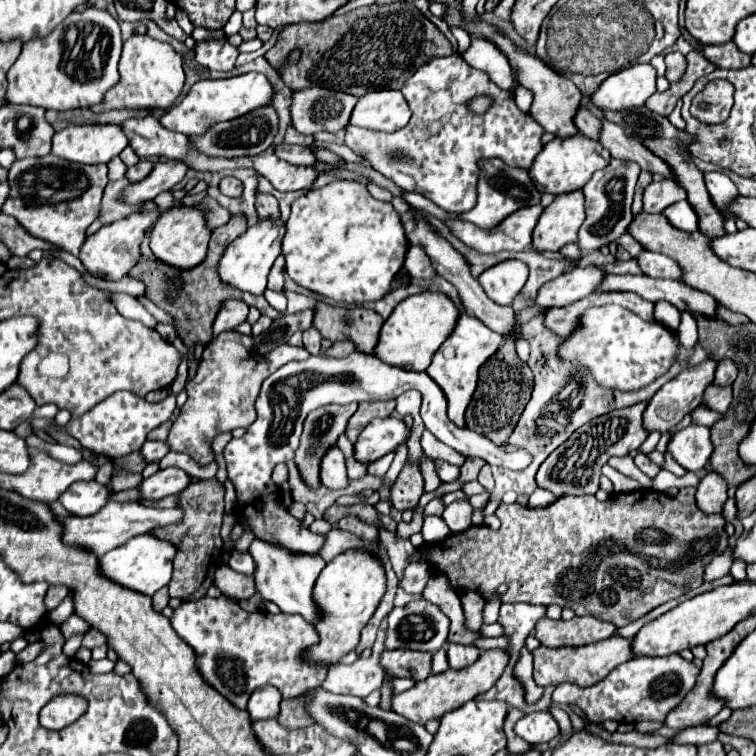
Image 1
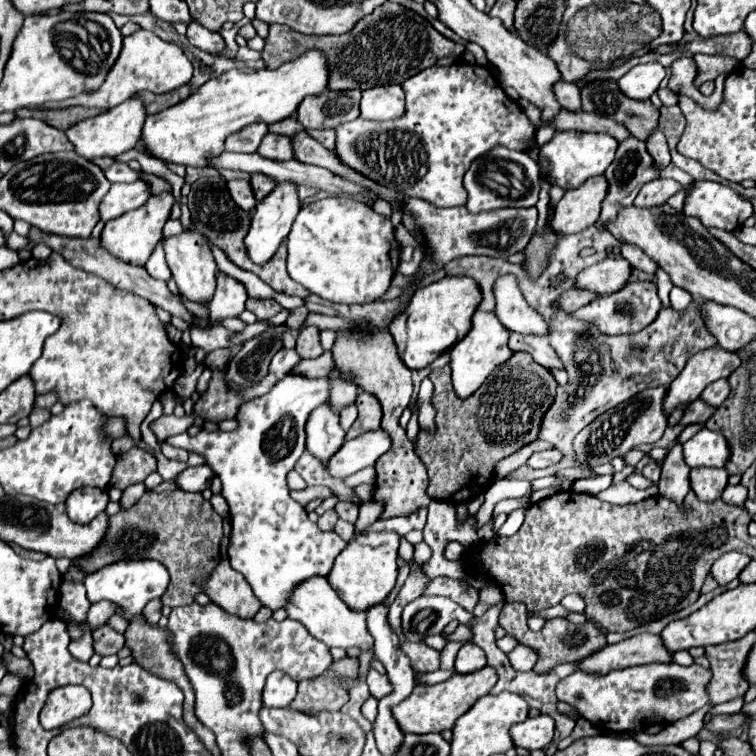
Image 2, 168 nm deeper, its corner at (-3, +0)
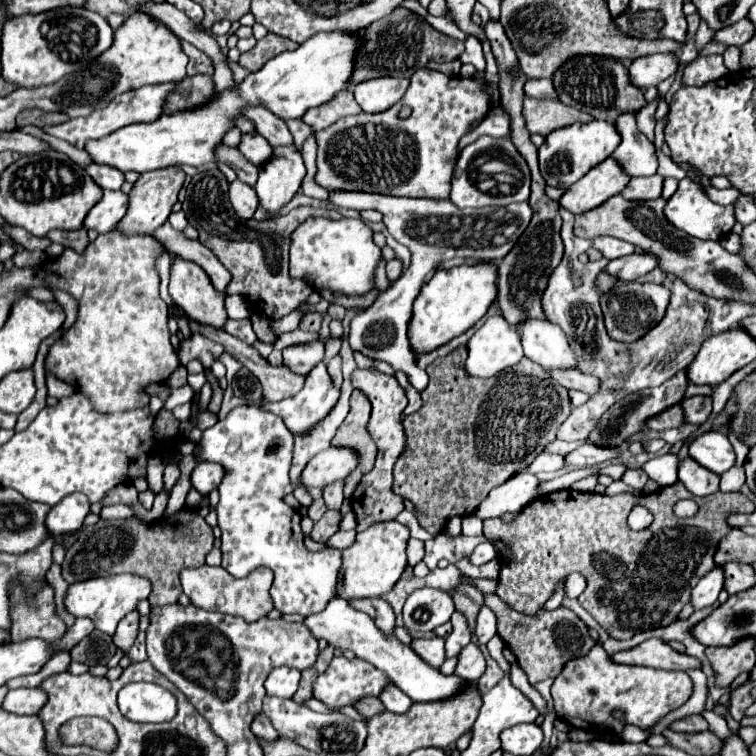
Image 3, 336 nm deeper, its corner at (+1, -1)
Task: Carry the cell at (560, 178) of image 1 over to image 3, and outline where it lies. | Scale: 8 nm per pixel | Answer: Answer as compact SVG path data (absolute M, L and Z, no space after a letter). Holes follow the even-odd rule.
M592 120L588 124L572 124L566 128L558 128L556 132L548 134L544 144L538 148L540 156L540 172L548 186L556 188L570 188L574 182L578 182L586 172L590 172L594 166L604 162L612 150L620 144L620 136L616 134L614 126L608 126L608 122Z

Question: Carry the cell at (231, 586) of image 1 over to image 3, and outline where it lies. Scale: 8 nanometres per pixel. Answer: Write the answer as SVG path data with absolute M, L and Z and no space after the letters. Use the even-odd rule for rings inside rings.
M200 566L200 568L186 568L180 572L180 582L184 588L184 594L192 600L194 606L210 610L210 612L222 612L240 616L248 622L256 622L258 618L266 616L272 610L272 598L268 594L272 586L272 570L268 568L256 568L252 574L244 578L234 578L228 574L222 566Z

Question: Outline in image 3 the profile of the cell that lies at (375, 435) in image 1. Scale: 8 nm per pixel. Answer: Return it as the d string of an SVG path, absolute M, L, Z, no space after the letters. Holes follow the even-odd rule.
M350 446L336 448L316 454L302 472L302 482L306 486L328 486L336 480L344 480L360 464L360 454Z

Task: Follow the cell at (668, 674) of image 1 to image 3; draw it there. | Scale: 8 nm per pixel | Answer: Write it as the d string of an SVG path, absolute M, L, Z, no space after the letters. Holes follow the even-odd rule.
M596 644L586 656L568 662L552 684L554 708L562 720L574 728L608 734L620 734L626 724L650 728L666 714L680 708L692 696L692 692L694 682L686 672L614 664L600 644ZM616 710L622 710L624 716L616 718Z

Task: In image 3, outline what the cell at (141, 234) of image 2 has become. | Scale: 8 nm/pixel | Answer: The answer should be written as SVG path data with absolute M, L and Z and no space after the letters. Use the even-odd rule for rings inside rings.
M172 166L168 170L152 170L148 174L142 174L140 180L134 184L130 192L130 206L122 222L116 226L116 230L124 236L140 236L140 234L152 234L156 228L160 228L168 214L172 212L172 206L178 202L178 192L182 188L186 174L180 166Z

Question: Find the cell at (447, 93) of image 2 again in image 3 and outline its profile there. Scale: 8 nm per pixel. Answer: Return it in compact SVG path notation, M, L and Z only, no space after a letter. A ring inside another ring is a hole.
M420 68L412 74L410 86L402 100L380 114L358 114L348 116L344 120L334 122L326 130L316 132L318 144L318 172L316 182L328 190L360 190L360 192L376 192L376 194L392 194L392 196L408 196L408 198L434 198L448 200L450 198L450 178L460 156L458 142L466 136L476 122L482 122L490 110L490 96L486 92L486 84L472 78L448 76L438 70ZM410 106L412 114L408 118L398 118L398 112Z

